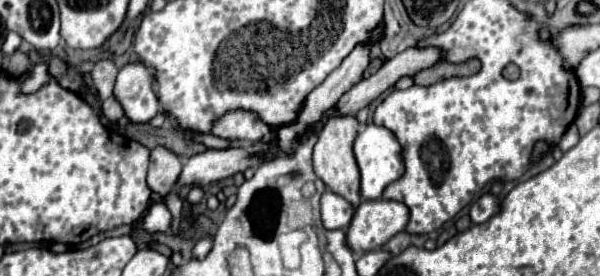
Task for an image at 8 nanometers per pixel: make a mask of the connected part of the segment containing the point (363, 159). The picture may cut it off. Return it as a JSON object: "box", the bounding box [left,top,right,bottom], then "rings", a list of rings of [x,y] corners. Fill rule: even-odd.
{"box":[356,123,404,201],"rings":[[[374,123],[366,125],[356,137],[356,161],[360,167],[360,175],[362,175],[360,193],[362,193],[362,199],[366,199],[366,201],[374,201],[374,199],[382,197],[384,189],[392,181],[396,181],[404,175],[402,149],[400,149],[396,135],[392,135],[392,131],[388,131],[386,127],[380,127]]]}

